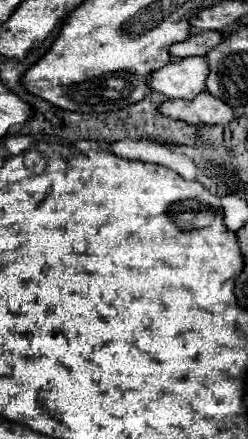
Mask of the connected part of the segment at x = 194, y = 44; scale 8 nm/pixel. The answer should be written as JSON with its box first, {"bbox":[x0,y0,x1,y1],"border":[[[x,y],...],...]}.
{"bbox":[169,30,225,58],"border":[[[203,30],[203,32],[195,32],[191,34],[187,40],[173,44],[169,50],[171,56],[175,58],[189,58],[189,56],[207,56],[217,44],[221,44],[221,40],[225,38],[223,32],[215,32],[215,30]]]}

